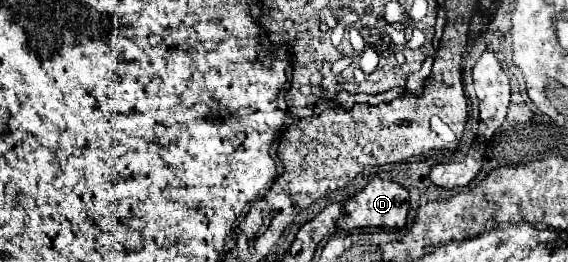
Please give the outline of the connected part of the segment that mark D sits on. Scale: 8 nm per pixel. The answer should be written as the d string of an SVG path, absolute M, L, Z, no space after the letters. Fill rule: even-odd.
M381 178L371 180L361 192L351 196L345 202L333 202L331 206L323 208L321 212L321 232L351 232L355 228L367 228L367 226L387 226L387 228L403 228L407 222L407 210L409 210L409 192L395 184Z

